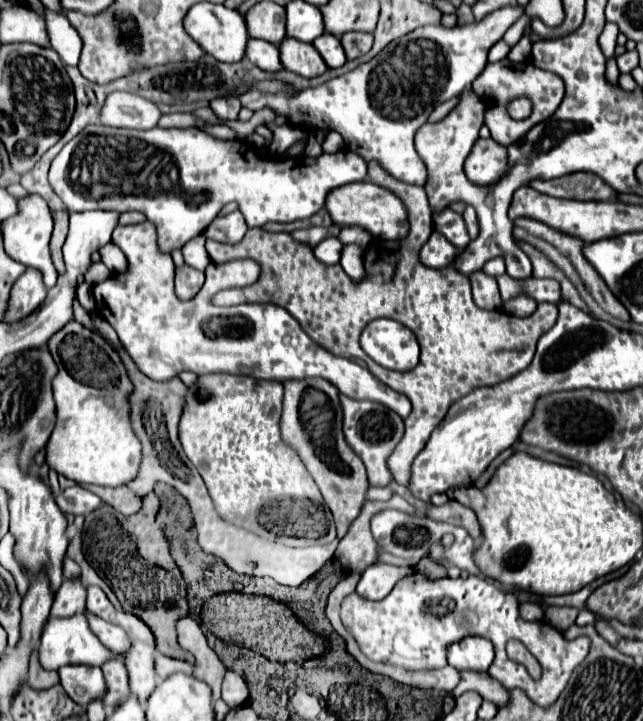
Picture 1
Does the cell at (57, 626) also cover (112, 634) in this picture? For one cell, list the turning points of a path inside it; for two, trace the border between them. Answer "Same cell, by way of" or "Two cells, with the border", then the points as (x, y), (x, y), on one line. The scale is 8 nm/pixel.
Two cells, with the border (85, 613), (92, 633), (98, 637), (104, 647), (113, 651), (113, 654)

